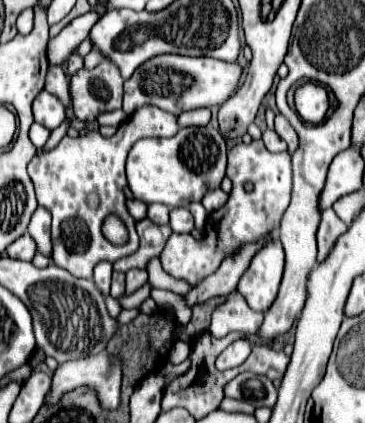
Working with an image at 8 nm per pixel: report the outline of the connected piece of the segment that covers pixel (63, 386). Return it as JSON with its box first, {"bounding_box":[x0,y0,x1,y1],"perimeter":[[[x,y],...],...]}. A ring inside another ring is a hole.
{"bounding_box":[45,353,121,407],"perimeter":[[[107,353],[61,363],[53,373],[51,389],[45,395],[45,405],[53,405],[65,393],[82,386],[89,386],[97,393],[97,397],[103,397],[103,407],[119,407],[121,371],[119,365]]]}

